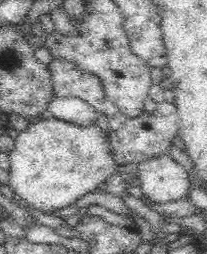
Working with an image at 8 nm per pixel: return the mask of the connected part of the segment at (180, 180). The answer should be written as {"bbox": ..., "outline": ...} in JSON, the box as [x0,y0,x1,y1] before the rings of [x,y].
{"bbox":[135,153,190,202],"outline":[[[168,153],[135,165],[135,176],[140,181],[143,195],[153,202],[176,201],[190,191],[186,170]]]}

